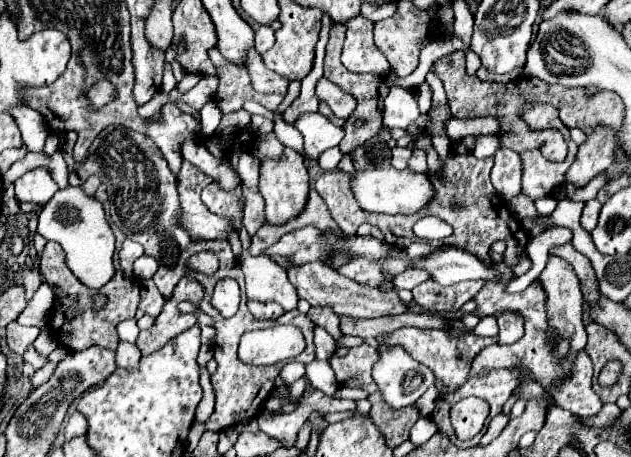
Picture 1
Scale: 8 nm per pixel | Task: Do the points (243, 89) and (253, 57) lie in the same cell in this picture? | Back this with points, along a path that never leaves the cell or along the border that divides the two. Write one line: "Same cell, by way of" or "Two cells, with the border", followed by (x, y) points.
Two cells, with the border (244, 65), (249, 71), (251, 82), (257, 89), (257, 92), (279, 93), (284, 97)

